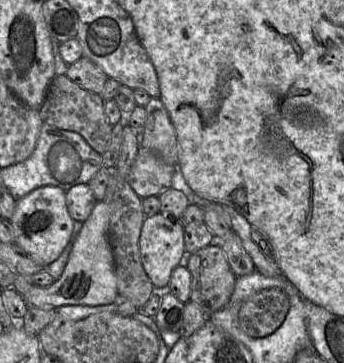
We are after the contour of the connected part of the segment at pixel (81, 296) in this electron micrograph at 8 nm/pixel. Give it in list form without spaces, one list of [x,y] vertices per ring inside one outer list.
[[[97,201],[88,219],[83,222],[60,278],[49,287],[34,286],[22,297],[28,307],[56,309],[65,305],[108,305],[115,301],[118,294],[108,205],[105,201]]]

